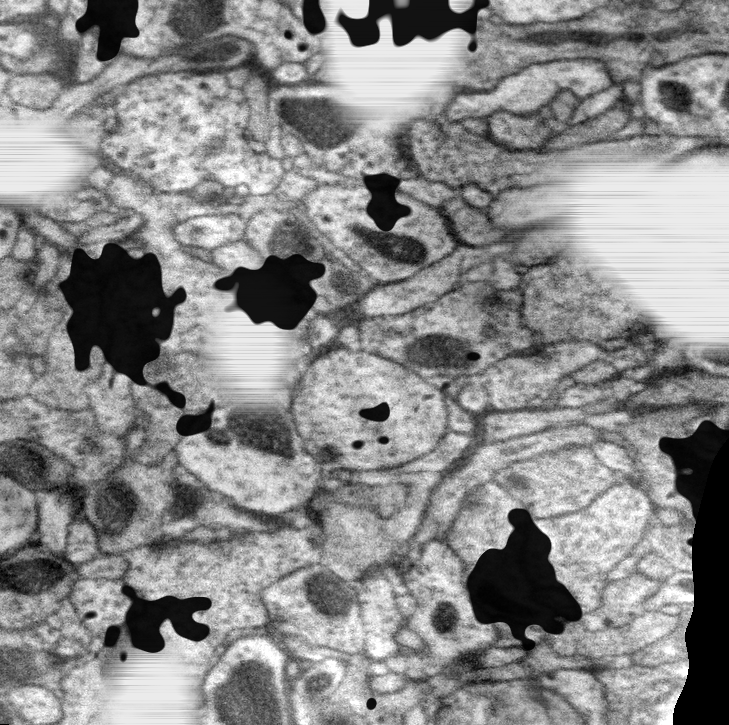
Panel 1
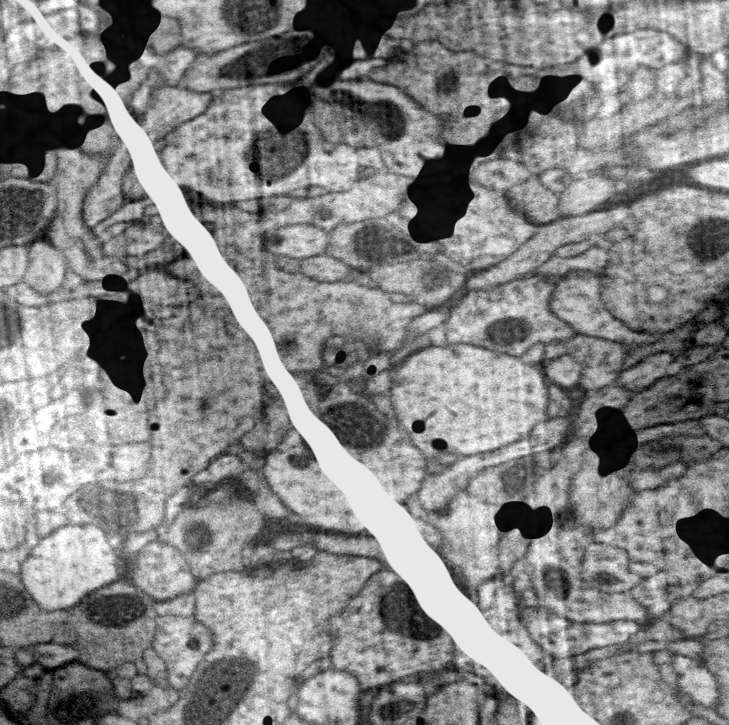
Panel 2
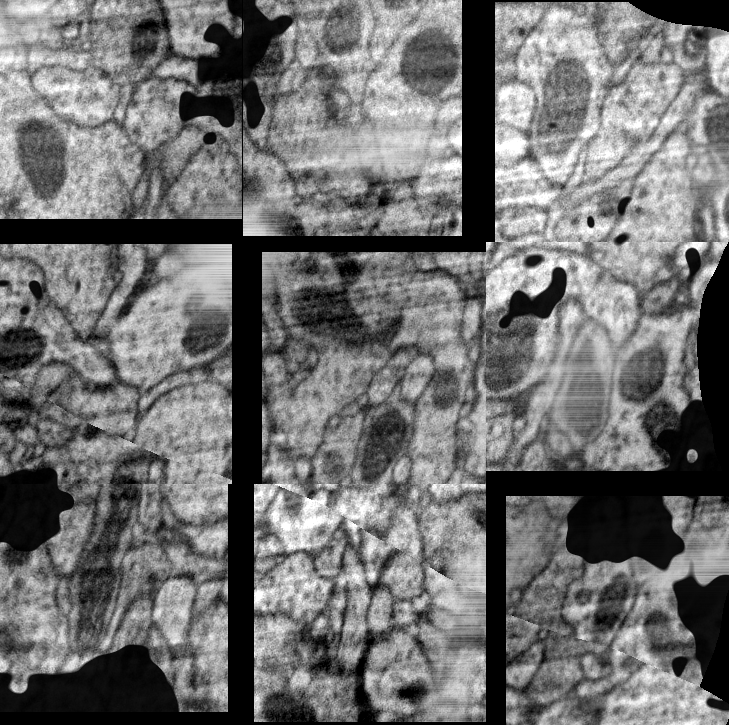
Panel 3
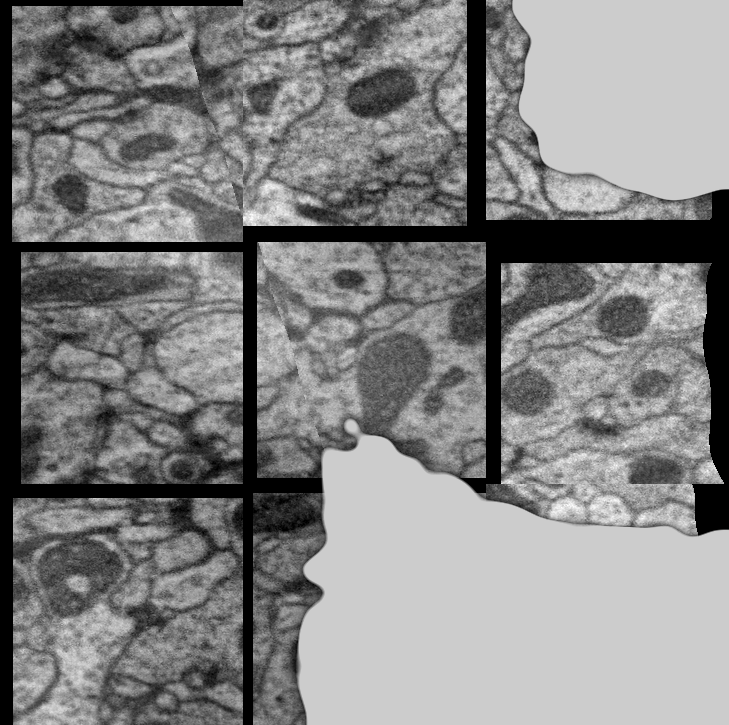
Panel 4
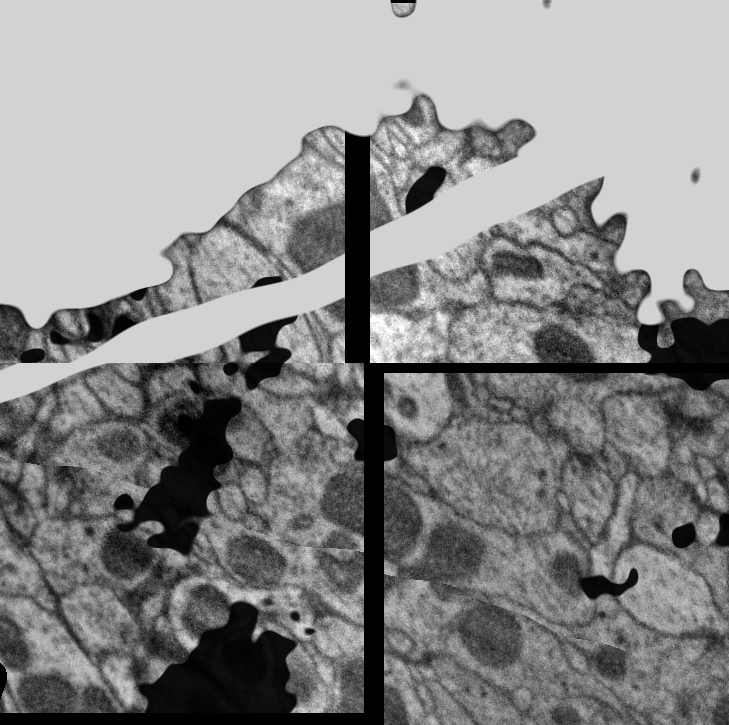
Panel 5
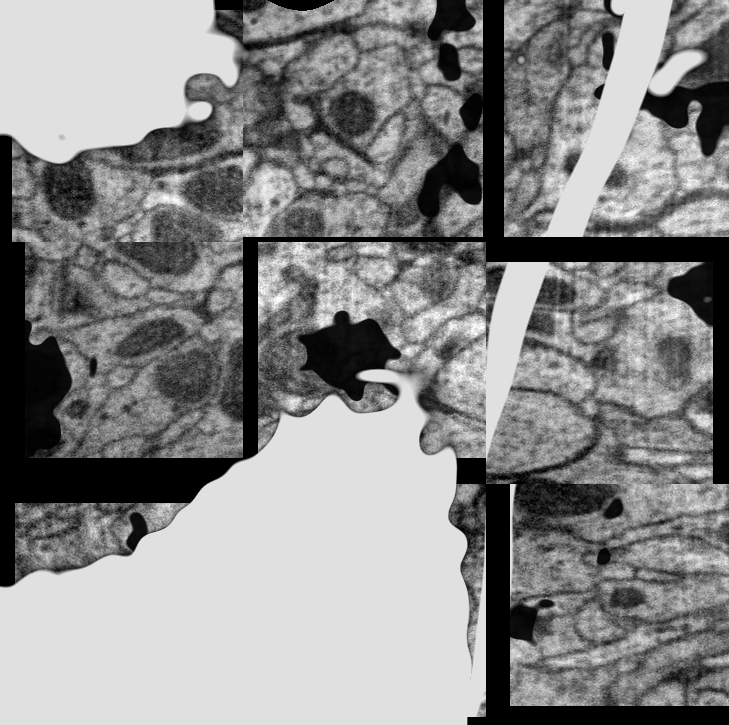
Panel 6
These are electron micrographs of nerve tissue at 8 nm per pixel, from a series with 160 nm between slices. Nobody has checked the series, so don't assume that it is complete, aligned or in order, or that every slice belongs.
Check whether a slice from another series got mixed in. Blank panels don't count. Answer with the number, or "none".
none

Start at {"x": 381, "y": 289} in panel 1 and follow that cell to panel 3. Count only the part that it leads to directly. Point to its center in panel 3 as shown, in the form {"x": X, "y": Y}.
{"x": 351, "y": 650}

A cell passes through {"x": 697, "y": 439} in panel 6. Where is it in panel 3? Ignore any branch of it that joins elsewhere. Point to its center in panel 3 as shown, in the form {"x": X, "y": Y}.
{"x": 145, "y": 569}

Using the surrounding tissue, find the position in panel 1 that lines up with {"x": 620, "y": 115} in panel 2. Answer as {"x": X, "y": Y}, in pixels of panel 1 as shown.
{"x": 547, "y": 146}

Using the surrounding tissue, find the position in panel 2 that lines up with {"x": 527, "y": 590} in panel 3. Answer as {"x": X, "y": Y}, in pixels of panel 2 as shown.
{"x": 474, "y": 63}

